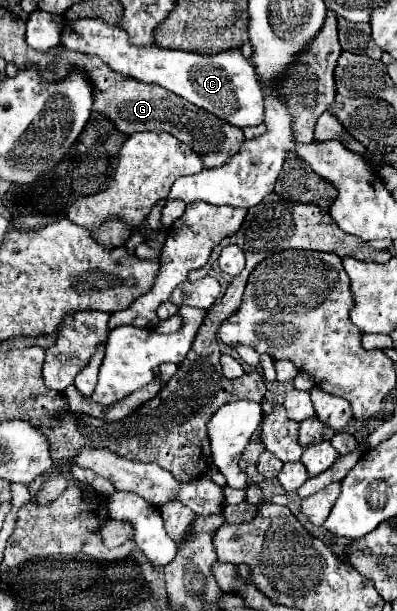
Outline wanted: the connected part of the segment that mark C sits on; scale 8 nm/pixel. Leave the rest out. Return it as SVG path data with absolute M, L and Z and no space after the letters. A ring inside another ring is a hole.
M67 19L61 35L61 45L87 55L103 59L113 71L139 79L141 83L155 83L187 99L189 103L233 123L235 127L249 127L263 123L263 97L257 73L241 49L227 49L215 55L201 55L179 49L165 49L159 45L133 45L121 25L109 25L103 19Z

